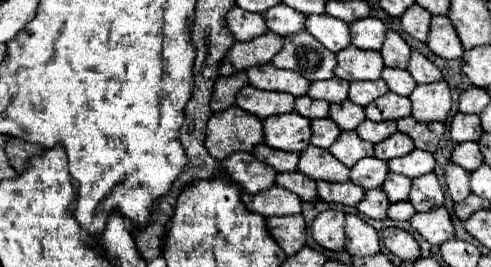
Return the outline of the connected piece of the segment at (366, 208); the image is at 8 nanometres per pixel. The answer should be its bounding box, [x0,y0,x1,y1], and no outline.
[357,189,389,219]

